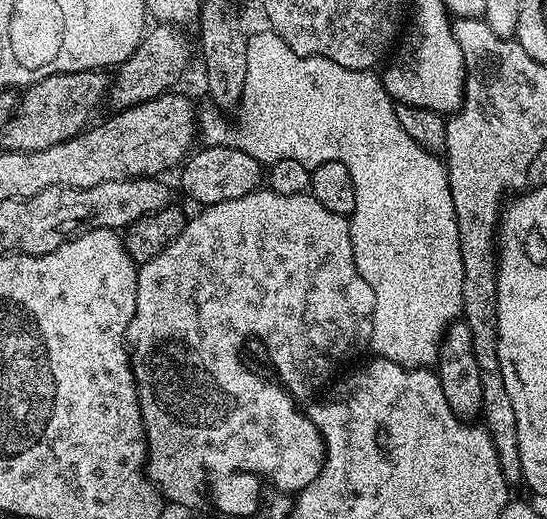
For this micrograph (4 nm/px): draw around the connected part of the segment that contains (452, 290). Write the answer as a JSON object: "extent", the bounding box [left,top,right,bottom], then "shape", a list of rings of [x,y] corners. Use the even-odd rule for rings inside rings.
{"extent":[198,29,464,368],"shape":[[[263,29],[257,35],[247,36],[248,48],[246,49],[246,79],[242,89],[238,112],[240,120],[236,127],[231,127],[223,119],[221,112],[211,109],[199,116],[198,131],[205,135],[207,142],[212,145],[231,145],[250,153],[261,165],[271,165],[282,158],[297,161],[304,159],[302,165],[308,167],[308,159],[320,159],[323,163],[331,159],[338,160],[350,173],[350,181],[354,181],[354,209],[348,219],[350,229],[350,241],[354,249],[354,265],[374,292],[374,311],[372,319],[372,336],[370,347],[375,354],[382,359],[389,359],[400,363],[404,367],[431,368],[436,362],[436,354],[440,352],[440,340],[444,338],[444,331],[450,324],[461,318],[464,306],[462,305],[462,249],[458,245],[458,221],[454,217],[454,203],[450,197],[448,188],[448,172],[445,164],[433,152],[422,149],[418,141],[402,129],[402,121],[398,121],[393,99],[386,93],[381,76],[371,70],[359,71],[358,69],[346,69],[346,65],[338,65],[338,61],[330,61],[321,55],[299,55],[282,41],[282,37],[271,29]]]}

